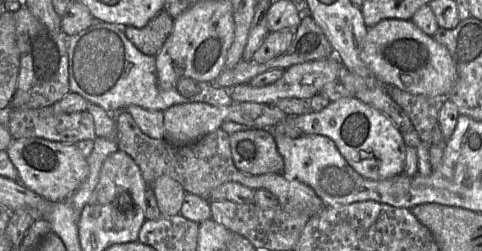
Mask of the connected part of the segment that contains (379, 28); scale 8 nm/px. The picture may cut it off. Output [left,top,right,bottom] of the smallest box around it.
[360,19,457,96]

